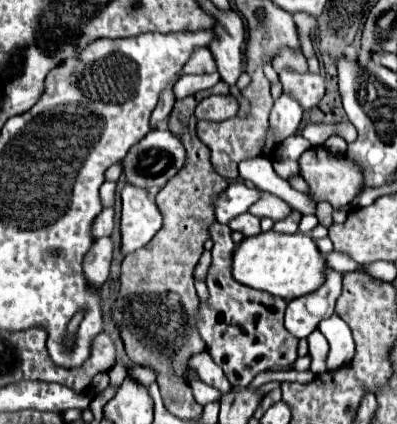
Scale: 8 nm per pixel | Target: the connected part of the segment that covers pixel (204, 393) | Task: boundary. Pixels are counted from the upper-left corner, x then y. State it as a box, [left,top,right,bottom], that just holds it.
[190,379,222,405]

